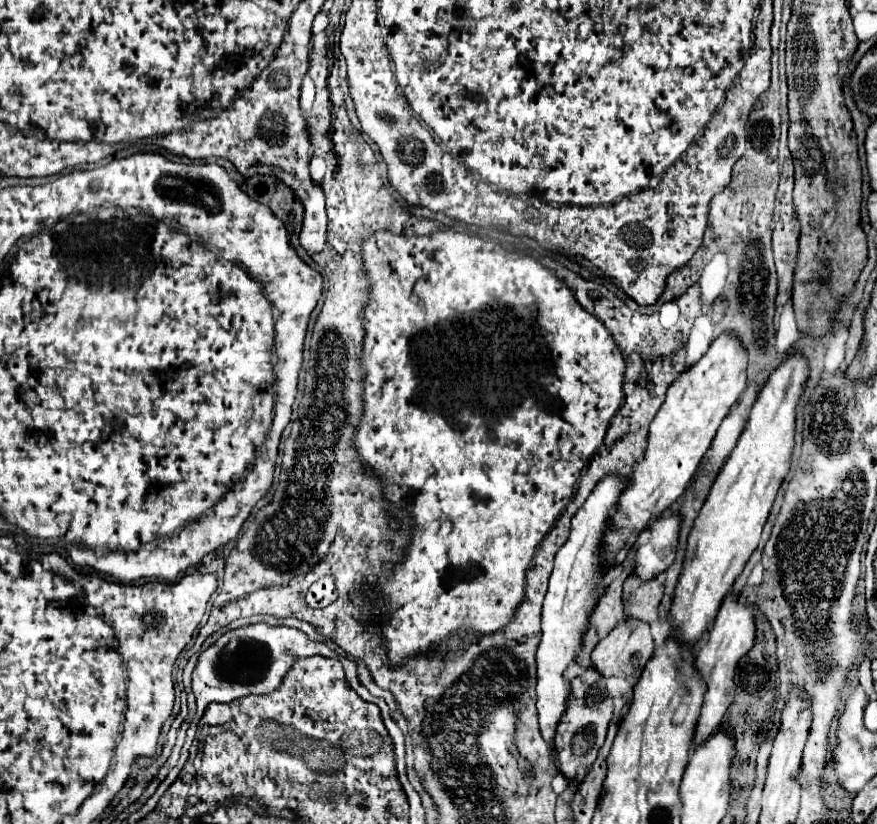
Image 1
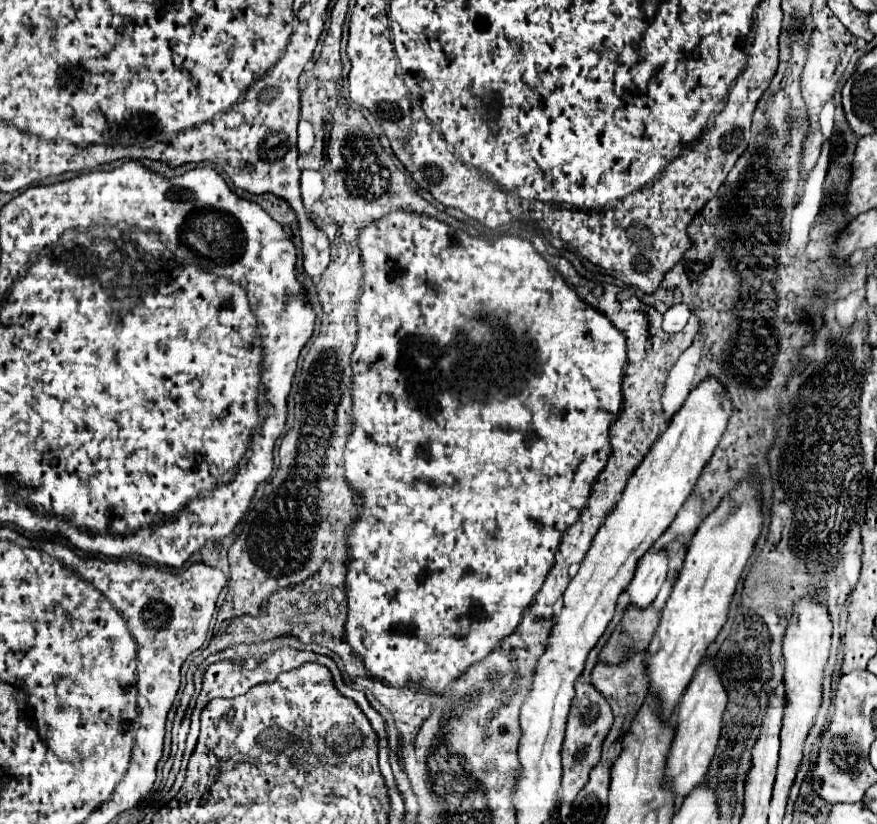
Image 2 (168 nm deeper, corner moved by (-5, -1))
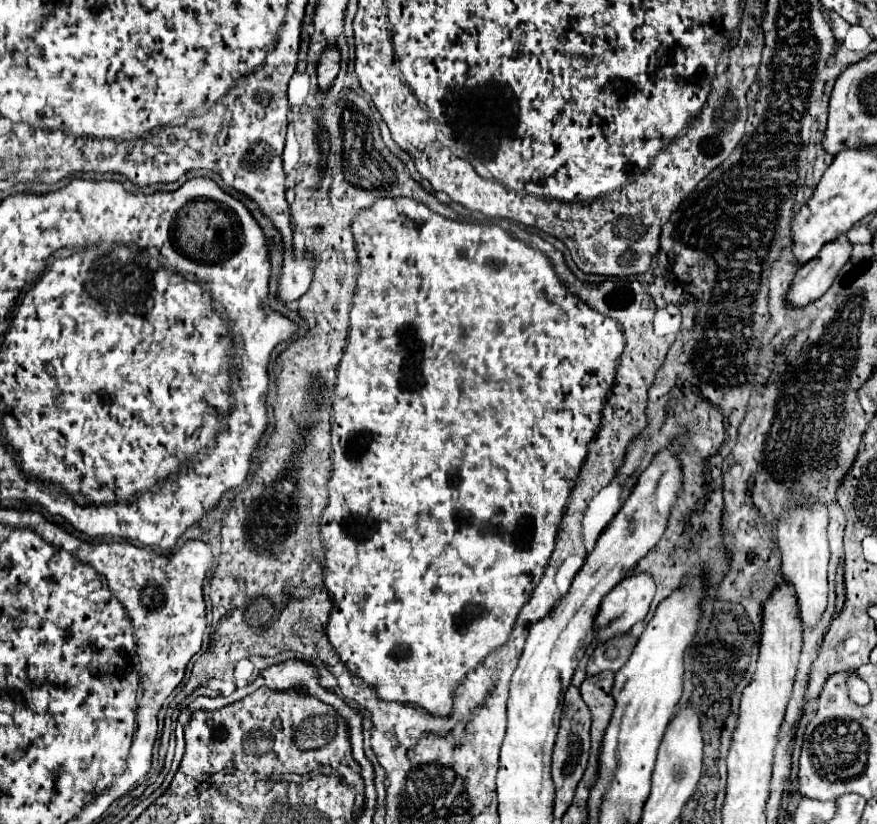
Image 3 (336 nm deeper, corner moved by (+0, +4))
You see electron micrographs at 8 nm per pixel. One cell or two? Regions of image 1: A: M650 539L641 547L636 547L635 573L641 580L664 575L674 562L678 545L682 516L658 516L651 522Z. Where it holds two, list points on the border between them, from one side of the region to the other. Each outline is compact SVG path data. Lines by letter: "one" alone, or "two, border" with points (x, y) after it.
A: one

